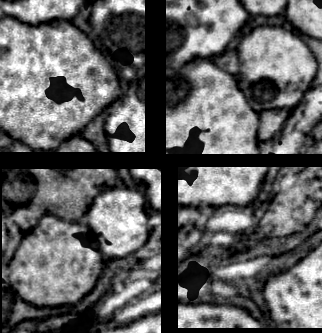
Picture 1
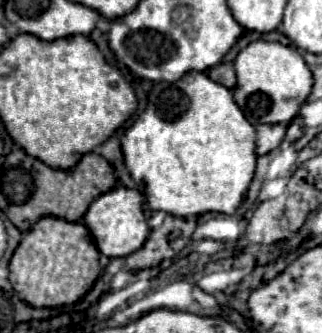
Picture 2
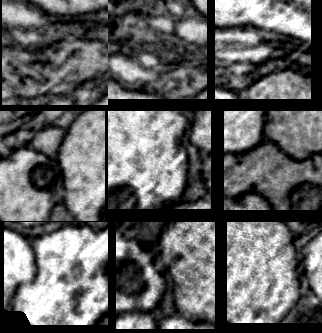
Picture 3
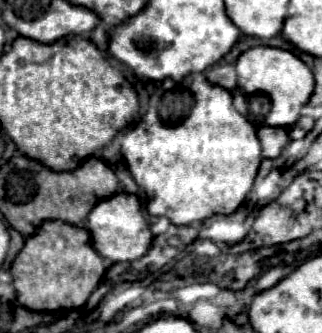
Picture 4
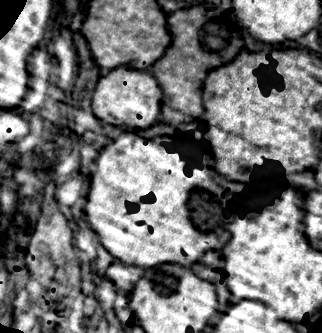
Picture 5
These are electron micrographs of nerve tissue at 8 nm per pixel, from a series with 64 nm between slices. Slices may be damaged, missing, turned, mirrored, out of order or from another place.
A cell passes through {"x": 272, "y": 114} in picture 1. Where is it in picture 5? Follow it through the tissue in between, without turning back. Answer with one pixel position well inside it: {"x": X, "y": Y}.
{"x": 124, "y": 277}

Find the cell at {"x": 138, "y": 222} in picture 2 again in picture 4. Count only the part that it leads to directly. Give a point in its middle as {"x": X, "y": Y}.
{"x": 119, "y": 232}

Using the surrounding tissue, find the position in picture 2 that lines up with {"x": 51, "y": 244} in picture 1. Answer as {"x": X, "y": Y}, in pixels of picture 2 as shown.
{"x": 49, "y": 242}

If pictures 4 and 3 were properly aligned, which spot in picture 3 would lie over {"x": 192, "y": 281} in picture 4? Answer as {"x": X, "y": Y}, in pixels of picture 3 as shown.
{"x": 176, "y": 37}

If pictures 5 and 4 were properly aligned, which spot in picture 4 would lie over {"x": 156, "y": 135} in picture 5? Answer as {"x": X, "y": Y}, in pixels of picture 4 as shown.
{"x": 136, "y": 187}

